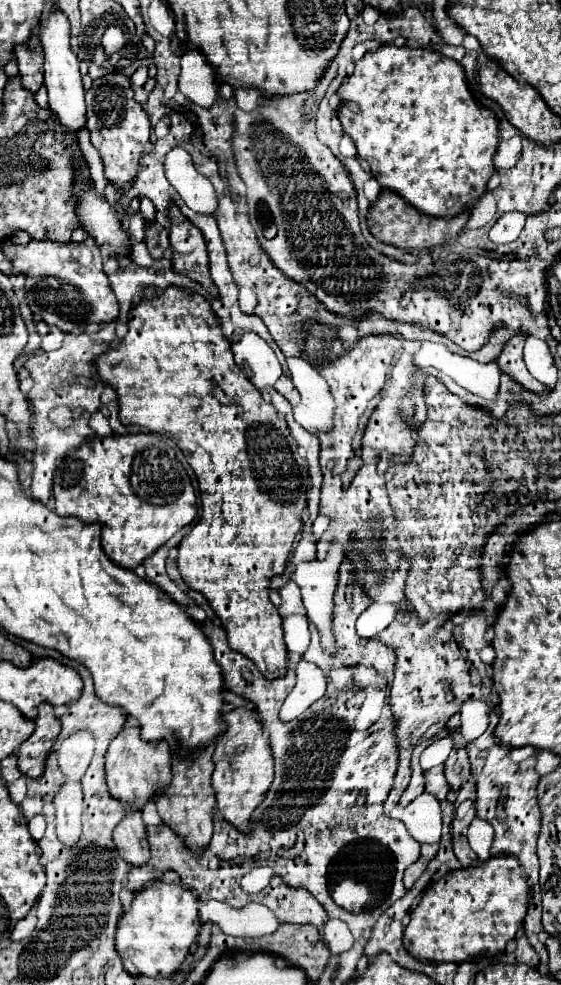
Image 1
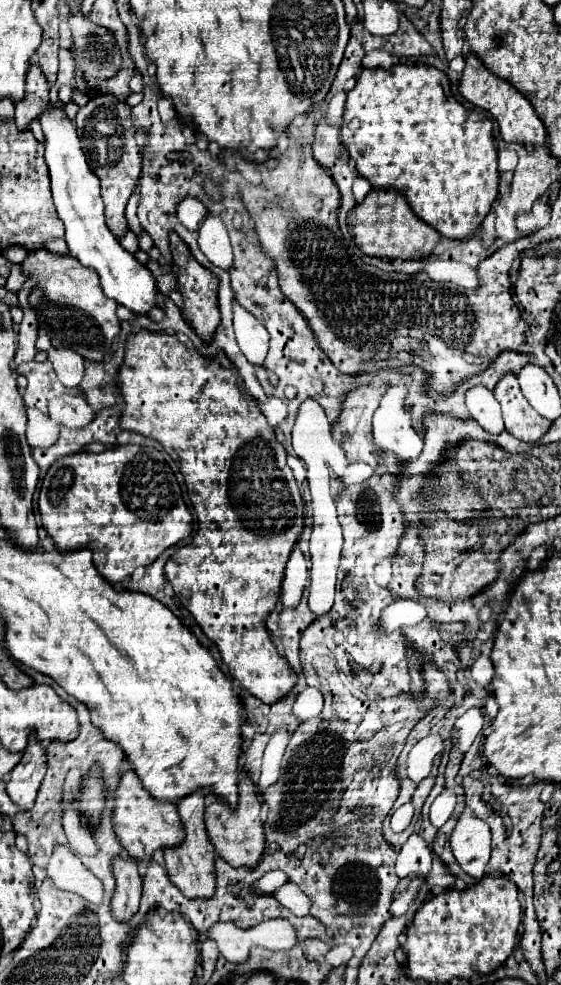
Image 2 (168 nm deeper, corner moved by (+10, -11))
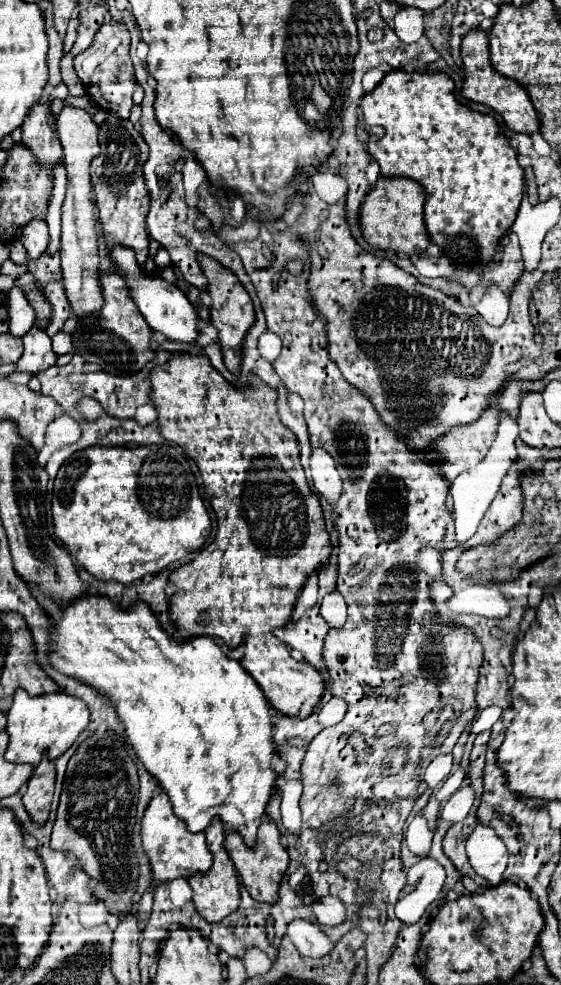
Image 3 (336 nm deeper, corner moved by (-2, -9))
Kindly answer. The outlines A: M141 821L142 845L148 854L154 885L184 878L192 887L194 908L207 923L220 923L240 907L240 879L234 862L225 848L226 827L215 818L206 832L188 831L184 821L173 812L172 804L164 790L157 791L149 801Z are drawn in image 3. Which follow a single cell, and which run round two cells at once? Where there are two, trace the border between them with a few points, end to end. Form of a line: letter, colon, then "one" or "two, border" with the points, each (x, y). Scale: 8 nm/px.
A: two, border (205, 832), (205, 843), (211, 854), (212, 864), (204, 874), (196, 873), (187, 879)

